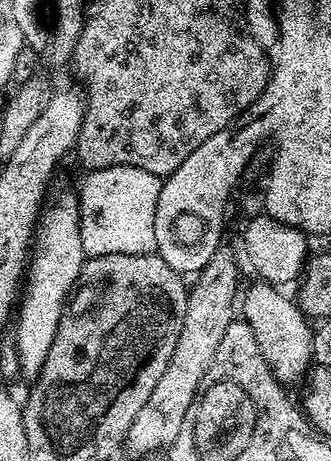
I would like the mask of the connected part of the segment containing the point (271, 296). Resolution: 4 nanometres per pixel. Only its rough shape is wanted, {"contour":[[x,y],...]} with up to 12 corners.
{"contour":[[279,286],[243,292],[243,322],[282,385],[305,378],[313,324]]}

